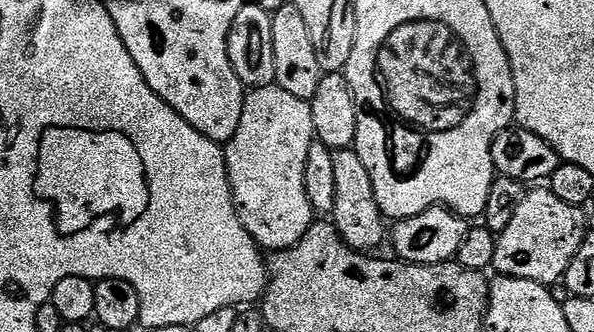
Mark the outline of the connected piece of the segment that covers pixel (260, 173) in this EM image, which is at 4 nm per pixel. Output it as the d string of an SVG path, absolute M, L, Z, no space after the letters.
M276 84L245 92L238 131L234 131L223 150L236 214L242 227L246 227L249 238L261 250L292 249L313 223L312 204L310 199L306 199L306 155L310 155L310 147L315 140L314 115L309 102L290 95L290 91L282 91L282 87Z

